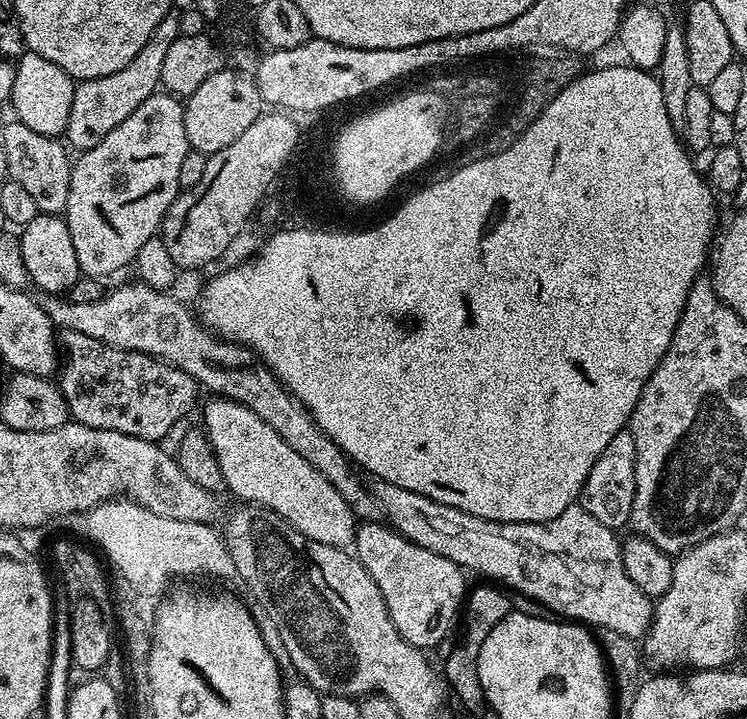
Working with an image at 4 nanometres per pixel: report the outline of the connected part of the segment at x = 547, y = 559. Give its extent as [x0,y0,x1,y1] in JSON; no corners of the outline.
[371,480,653,641]

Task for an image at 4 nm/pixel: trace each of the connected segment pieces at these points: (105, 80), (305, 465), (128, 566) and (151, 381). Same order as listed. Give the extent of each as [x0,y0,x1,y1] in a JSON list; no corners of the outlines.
[[63,14,180,153],[202,398,358,548],[86,498,236,593],[58,331,198,442]]

